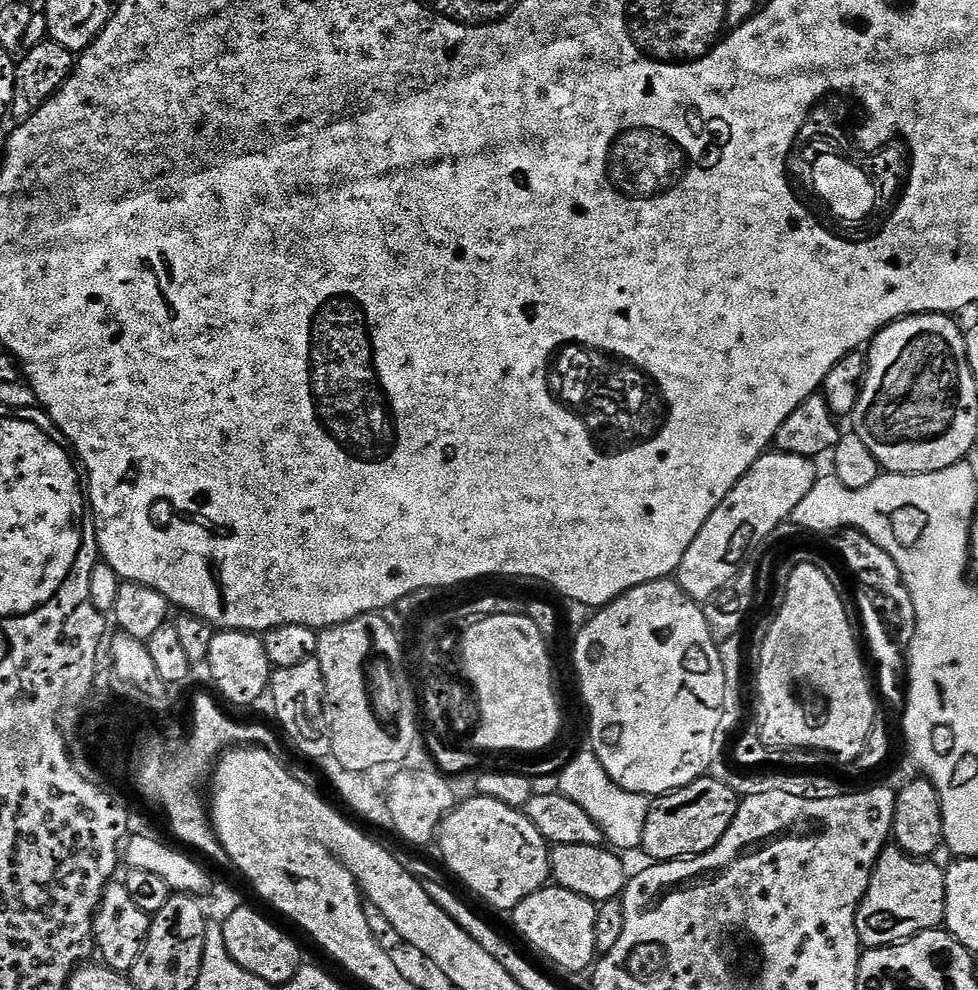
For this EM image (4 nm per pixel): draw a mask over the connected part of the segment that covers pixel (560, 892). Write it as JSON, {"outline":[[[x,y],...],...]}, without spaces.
{"outline":[[[545,886],[530,898],[513,908],[510,919],[516,928],[537,948],[545,952],[554,963],[568,972],[587,973],[593,967],[598,953],[594,942],[594,922],[597,905],[570,890],[559,886]]]}

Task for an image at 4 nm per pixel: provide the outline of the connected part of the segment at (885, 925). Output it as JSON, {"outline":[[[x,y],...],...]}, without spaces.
{"outline":[[[895,846],[885,847],[876,860],[872,877],[868,883],[866,894],[856,911],[856,929],[860,935],[861,945],[865,949],[887,948],[889,944],[899,944],[931,928],[940,928],[944,924],[944,885],[945,869],[934,866],[931,859],[907,856],[902,849]]]}

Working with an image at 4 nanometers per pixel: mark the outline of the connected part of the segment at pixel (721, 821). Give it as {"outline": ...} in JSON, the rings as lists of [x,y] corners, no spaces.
{"outline":[[[711,774],[690,782],[664,796],[655,797],[648,805],[646,814],[646,830],[642,830],[640,848],[652,862],[666,860],[687,860],[708,852],[730,830],[730,822],[734,822],[741,797],[737,796],[726,782],[717,780]]]}

